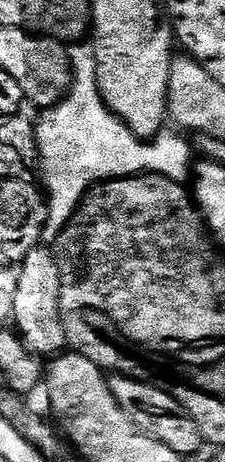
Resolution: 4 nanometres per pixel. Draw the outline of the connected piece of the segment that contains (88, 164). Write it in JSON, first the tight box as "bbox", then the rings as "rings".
{"bbox":[35,43,193,219],"rings":[[[87,43],[72,44],[69,49],[71,88],[67,90],[62,101],[42,110],[43,118],[37,121],[35,130],[35,139],[39,143],[41,177],[45,185],[47,180],[46,188],[48,190],[51,188],[59,196],[59,213],[63,219],[72,216],[73,210],[82,202],[87,190],[100,181],[109,181],[116,177],[134,177],[145,173],[160,173],[163,177],[183,183],[193,173],[193,150],[186,136],[178,132],[175,134],[164,131],[154,139],[140,139],[137,135],[133,135],[133,131],[129,131],[129,127],[121,118],[107,110],[107,104],[101,99],[101,91],[97,87],[95,50],[90,44],[83,44]]]}

